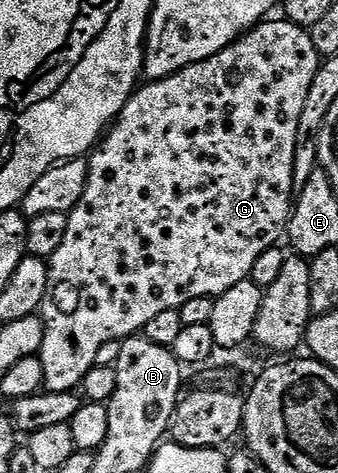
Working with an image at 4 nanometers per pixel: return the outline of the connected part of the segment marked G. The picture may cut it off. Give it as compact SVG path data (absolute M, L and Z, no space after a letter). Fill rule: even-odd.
M287 18L272 19L257 24L218 54L186 66L173 76L145 83L145 88L144 85L137 87L110 131L93 147L87 157L86 190L82 190L78 206L68 213L66 238L62 238L62 246L58 246L58 250L54 250L54 254L47 259L46 298L38 313L44 322L44 337L38 355L47 391L70 392L79 389L88 371L96 367L98 350L106 342L123 341L143 333L146 322L151 322L157 314L166 314L166 310L180 309L183 304L190 302L190 298L221 296L230 290L230 286L238 286L238 282L251 277L258 254L281 243L294 207L292 171L294 146L298 142L298 122L302 118L302 106L306 106L306 94L310 94L310 82L314 82L314 74L321 66L322 57L318 50L314 50L309 29L293 24Z

